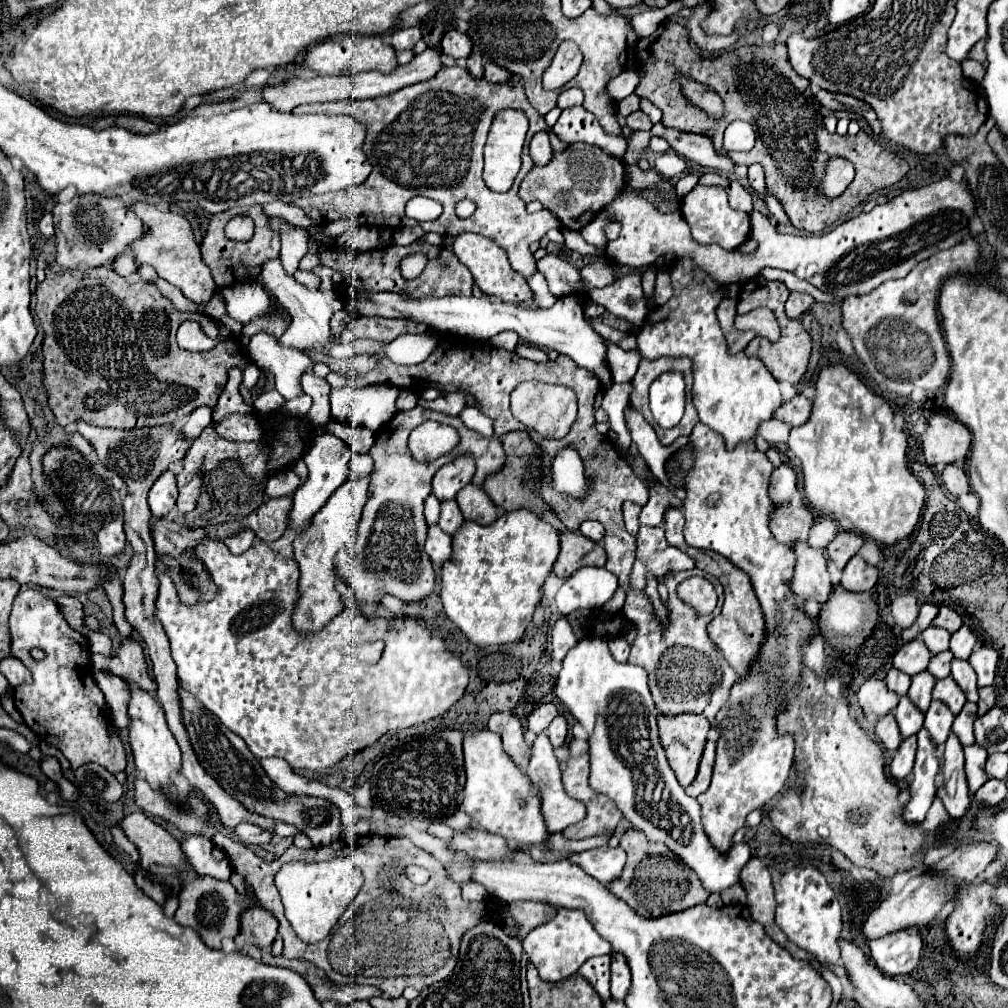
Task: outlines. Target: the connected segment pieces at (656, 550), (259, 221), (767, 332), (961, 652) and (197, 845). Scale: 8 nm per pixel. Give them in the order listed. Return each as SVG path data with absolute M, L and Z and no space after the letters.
M640 527L636 543L636 561L630 571L632 589L644 589L648 571L652 571L656 577L662 577L668 571L694 569L694 559L690 559L680 549L668 545L664 537L664 527Z
M254 205L254 207L246 207L244 209L244 215L250 215L254 219L254 225L256 225L254 235L248 241L232 241L232 239L228 239L224 235L224 225L234 215L238 215L238 209L228 209L224 213L210 215L210 225L208 225L206 237L202 239L202 259L210 267L214 283L216 283L218 289L224 289L226 285L234 285L236 281L238 283L240 281L252 281L252 279L248 279L248 271L250 269L262 267L264 261L276 259L280 255L280 233L270 227L270 223L268 223L270 217L262 211L262 205Z
M758 307L746 315L738 315L736 317L736 323L734 327L738 331L756 331L756 335L762 335L762 337L768 337L770 341L776 341L778 335L780 335L780 329L778 329L778 321L774 313L770 313L768 309L764 307Z
M964 625L950 637L950 651L956 659L968 659L972 653L972 647L976 643L976 635Z
M188 837L188 839L178 839L182 845L182 853L186 857L186 863L190 865L190 871L214 879L230 879L232 867L228 863L226 853L216 847L210 839L204 837Z

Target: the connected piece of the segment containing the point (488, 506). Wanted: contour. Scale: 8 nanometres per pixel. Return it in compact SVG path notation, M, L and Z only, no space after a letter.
M474 483L466 485L458 495L456 501L460 505L460 511L464 515L464 519L476 521L480 525L490 525L492 521L496 521L496 505L492 503L492 499L486 495L486 491Z

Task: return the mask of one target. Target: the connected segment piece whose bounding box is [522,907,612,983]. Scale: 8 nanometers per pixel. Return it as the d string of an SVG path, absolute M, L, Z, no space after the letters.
M558 907L558 913L554 919L532 929L528 933L528 937L522 941L522 945L524 945L528 959L538 969L542 981L550 981L550 983L568 979L570 975L574 975L580 969L580 965L586 959L590 959L594 955L608 955L612 951L610 943L604 941L596 933L596 929L590 925L590 921L582 913L582 909L564 909L564 907Z

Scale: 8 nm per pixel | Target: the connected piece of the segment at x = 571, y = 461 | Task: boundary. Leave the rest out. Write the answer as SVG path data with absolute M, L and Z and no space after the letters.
M562 449L552 459L554 473L554 489L562 495L570 495L574 499L582 499L588 495L590 485L584 477L584 463L574 449Z

